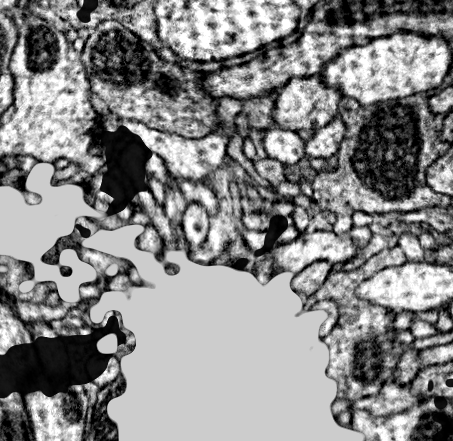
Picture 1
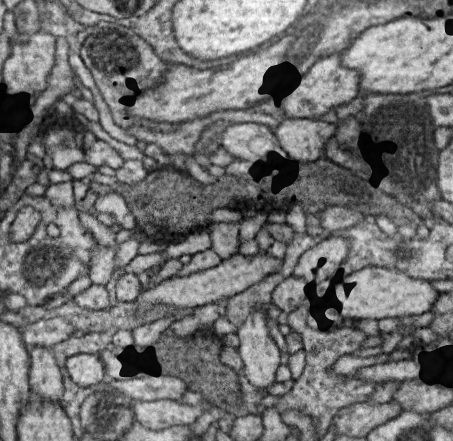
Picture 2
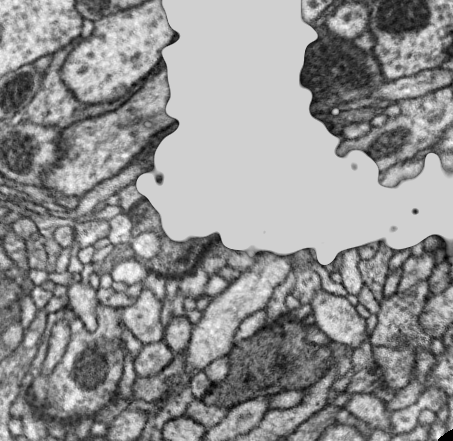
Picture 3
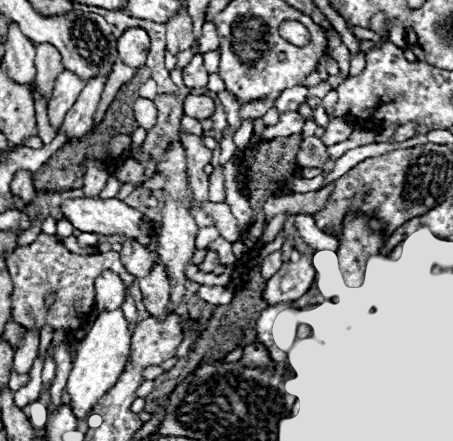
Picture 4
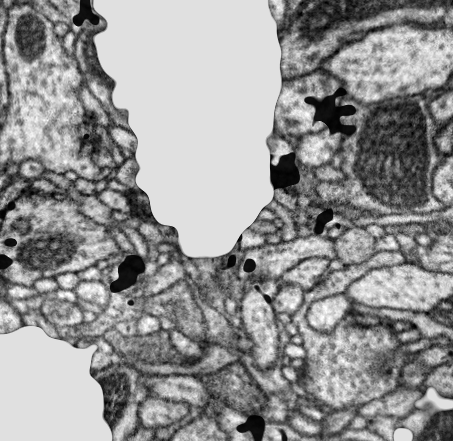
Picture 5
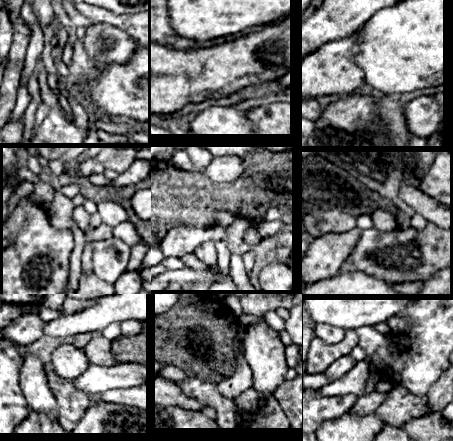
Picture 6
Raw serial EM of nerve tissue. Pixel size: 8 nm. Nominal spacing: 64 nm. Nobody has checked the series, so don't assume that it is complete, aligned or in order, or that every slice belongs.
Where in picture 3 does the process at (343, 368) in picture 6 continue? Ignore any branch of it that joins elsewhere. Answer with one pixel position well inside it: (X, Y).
(397, 260)

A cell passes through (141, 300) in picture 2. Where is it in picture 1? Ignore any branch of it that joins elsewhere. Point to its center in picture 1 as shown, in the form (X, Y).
(310, 248)

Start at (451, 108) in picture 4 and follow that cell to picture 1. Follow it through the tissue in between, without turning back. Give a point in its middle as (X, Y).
(49, 117)

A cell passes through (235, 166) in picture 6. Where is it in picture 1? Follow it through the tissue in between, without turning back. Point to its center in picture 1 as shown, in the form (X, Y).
(274, 172)

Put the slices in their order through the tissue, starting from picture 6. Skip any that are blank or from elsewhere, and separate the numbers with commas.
6, 3, 2, 4, 5, 1

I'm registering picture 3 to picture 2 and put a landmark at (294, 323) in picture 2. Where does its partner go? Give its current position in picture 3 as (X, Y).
(342, 267)

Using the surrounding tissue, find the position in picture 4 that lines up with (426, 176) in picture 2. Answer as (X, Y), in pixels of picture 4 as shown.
(197, 424)

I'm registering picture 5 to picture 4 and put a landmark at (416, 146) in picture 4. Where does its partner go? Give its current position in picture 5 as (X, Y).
(87, 75)

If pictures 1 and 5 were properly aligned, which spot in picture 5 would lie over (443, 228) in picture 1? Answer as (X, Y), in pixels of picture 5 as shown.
(446, 235)

